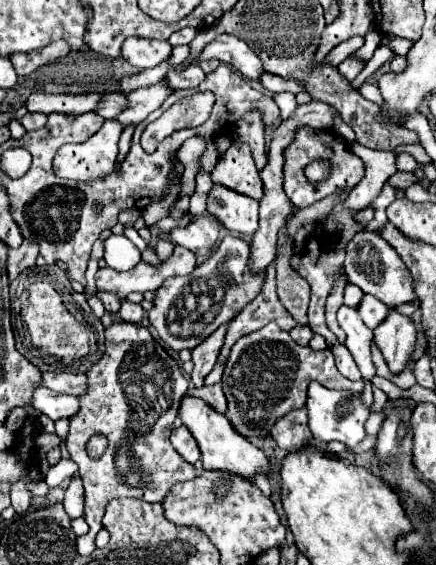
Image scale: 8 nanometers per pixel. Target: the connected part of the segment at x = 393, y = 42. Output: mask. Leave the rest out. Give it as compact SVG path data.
M382 35L380 45L386 45L394 51L394 55L406 55L406 51L412 47L412 41L402 39L402 37L390 37L390 35Z

